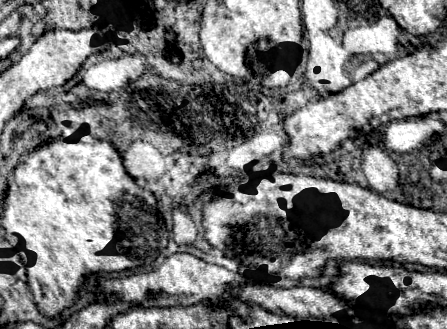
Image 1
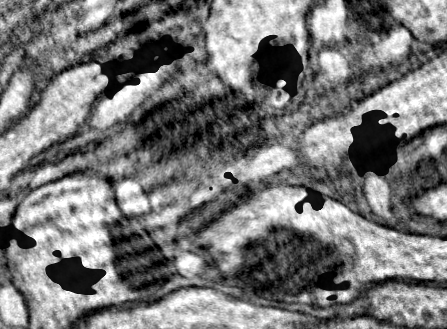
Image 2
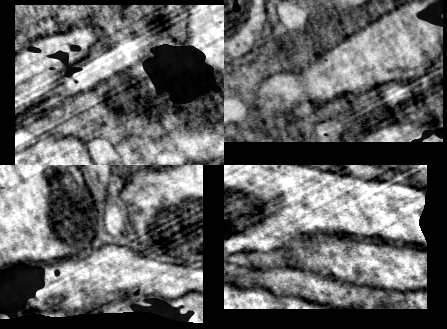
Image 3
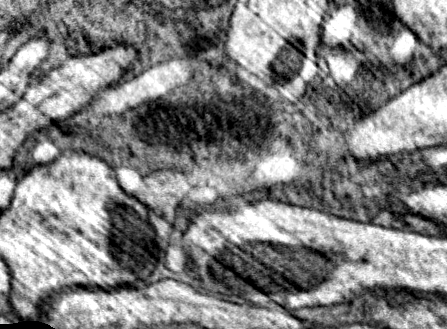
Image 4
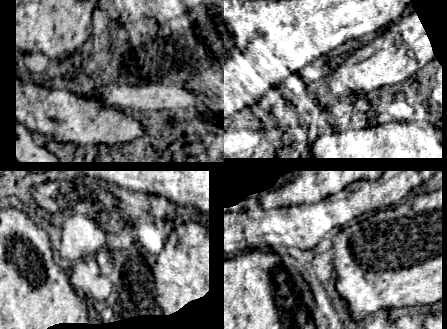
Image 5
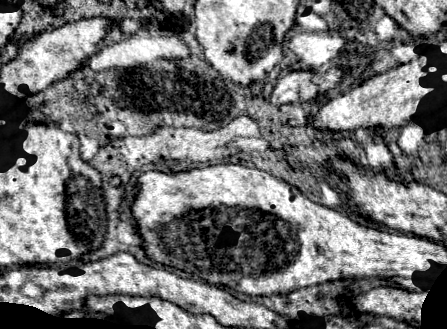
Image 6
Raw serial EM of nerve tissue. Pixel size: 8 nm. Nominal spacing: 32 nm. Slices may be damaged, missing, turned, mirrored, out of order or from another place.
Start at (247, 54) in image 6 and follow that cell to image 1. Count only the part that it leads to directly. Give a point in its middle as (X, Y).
(254, 25)

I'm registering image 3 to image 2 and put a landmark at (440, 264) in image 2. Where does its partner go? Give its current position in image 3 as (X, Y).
(374, 215)

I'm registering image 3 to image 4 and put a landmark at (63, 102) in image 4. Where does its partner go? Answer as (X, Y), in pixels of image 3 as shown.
(35, 87)

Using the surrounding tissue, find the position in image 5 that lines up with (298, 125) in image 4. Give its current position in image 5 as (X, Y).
(10, 183)

